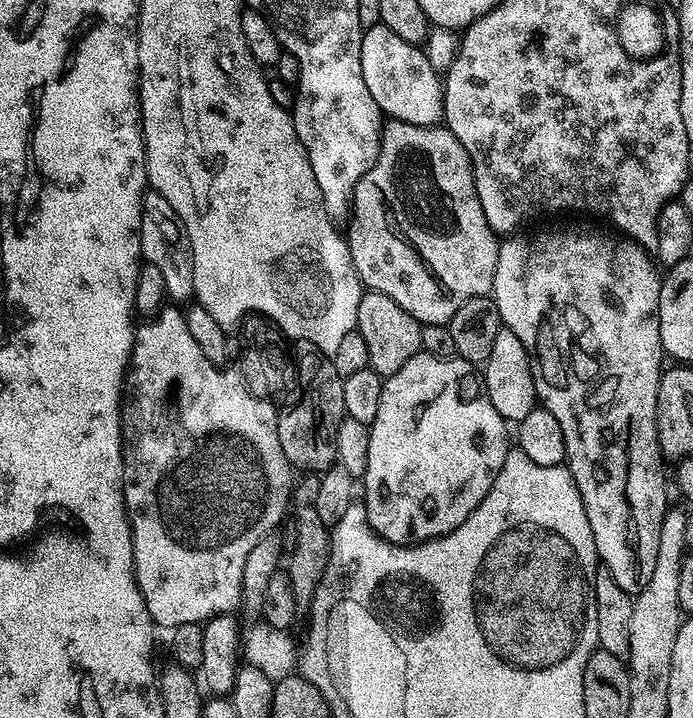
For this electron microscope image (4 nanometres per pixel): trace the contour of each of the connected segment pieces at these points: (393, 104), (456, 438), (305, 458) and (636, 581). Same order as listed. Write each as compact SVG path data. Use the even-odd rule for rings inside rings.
M384 24L364 29L362 38L362 78L388 120L410 122L414 126L436 126L444 119L444 90L441 77L430 66L423 47L402 42Z
M423 350L414 354L414 358L410 358L410 362L402 366L402 370L398 370L398 374L385 379L382 386L382 399L378 406L378 418L368 429L370 458L366 458L366 474L362 477L362 499L366 506L366 518L372 529L376 531L376 535L392 544L421 544L423 540L445 536L450 530L462 526L462 522L466 522L466 518L476 509L478 502L486 498L498 470L502 470L502 462L510 447L508 428L509 425L502 418L502 414L498 414L494 406L490 406L490 398L485 394L481 377L473 364L461 360L457 355L440 357Z
M295 341L294 360L298 377L298 395L288 412L277 419L278 442L282 442L282 454L296 470L307 470L312 474L323 473L325 468L337 463L336 431L344 416L342 386L344 377L334 370L332 357L318 350L314 342Z
M552 228L549 232L520 235L512 234L500 240L498 266L490 295L498 306L501 325L518 334L522 346L526 346L528 355L532 358L537 401L546 410L550 410L550 414L558 418L558 426L562 426L562 438L566 438L566 466L582 494L586 518L590 518L590 530L594 530L599 563L610 570L614 582L618 582L622 590L635 594L642 590L642 586L646 586L646 582L650 582L650 573L654 571L654 558L658 558L658 534L662 530L664 516L670 507L668 492L664 489L663 468L666 467L666 461L660 454L660 443L656 433L658 382L666 364L664 347L658 334L658 298L662 276L659 271L656 273L657 265L649 249L629 240L623 234L611 236L600 228Z

